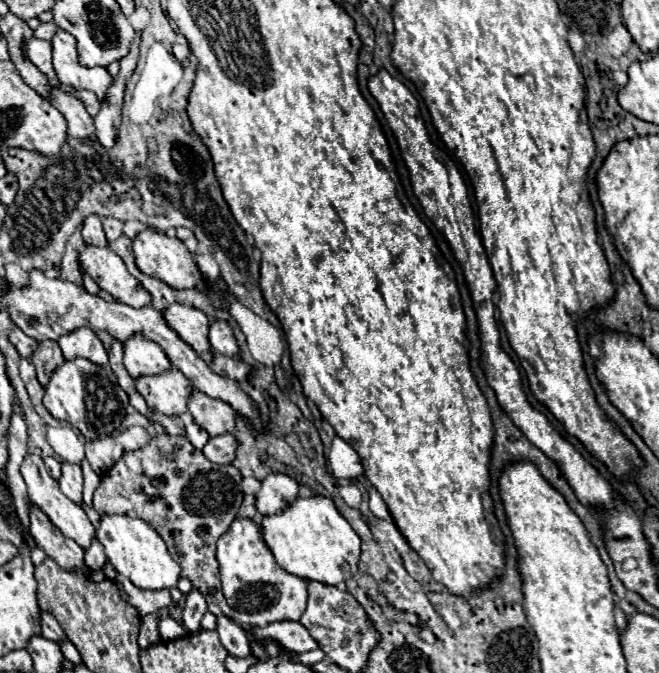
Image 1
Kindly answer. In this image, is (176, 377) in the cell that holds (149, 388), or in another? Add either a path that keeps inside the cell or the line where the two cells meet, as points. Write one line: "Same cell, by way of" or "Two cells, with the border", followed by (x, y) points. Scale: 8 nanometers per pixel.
Same cell, by way of (162, 385)

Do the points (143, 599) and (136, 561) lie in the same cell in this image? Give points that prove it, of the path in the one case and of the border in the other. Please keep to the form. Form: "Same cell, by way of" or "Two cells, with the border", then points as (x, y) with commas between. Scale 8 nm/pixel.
Two cells, with the border (116, 574), (122, 575), (125, 579), (130, 580), (136, 588), (142, 590), (169, 590)

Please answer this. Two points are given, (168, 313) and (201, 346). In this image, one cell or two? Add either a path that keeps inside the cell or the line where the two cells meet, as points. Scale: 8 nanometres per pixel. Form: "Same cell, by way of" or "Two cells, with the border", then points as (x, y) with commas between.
Same cell, by way of (187, 333)

